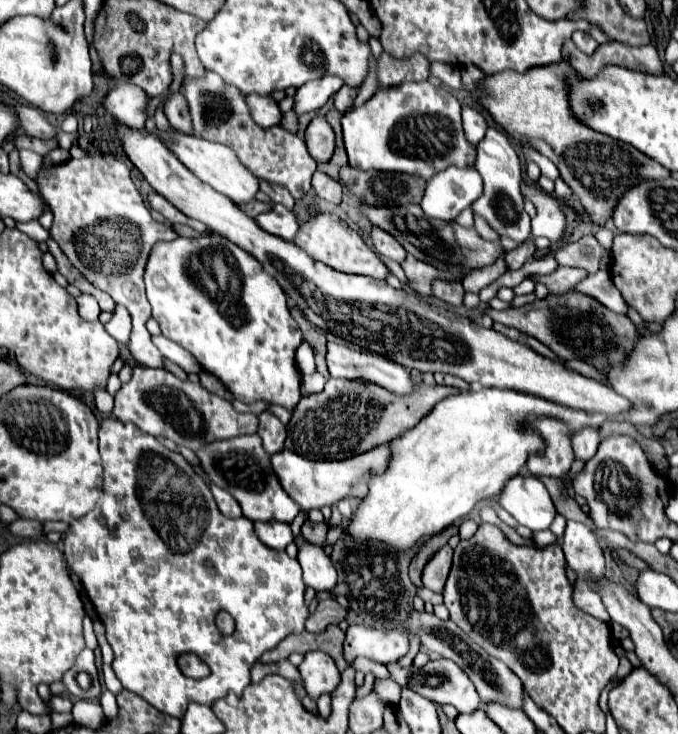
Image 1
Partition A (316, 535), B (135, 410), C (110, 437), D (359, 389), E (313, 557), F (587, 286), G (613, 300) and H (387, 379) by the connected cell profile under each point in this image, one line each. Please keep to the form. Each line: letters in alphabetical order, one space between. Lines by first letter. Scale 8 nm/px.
A
B
C
D
E
F G
H

